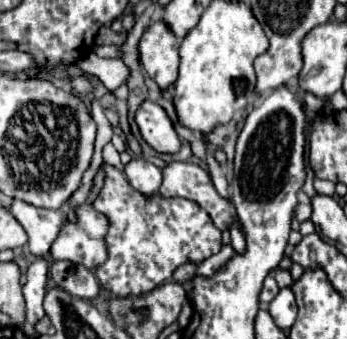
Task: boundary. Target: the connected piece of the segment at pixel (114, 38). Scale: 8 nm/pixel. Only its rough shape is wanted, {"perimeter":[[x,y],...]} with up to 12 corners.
{"perimeter":[[103,26],[95,44],[121,44],[127,38],[127,30],[113,32]]}

